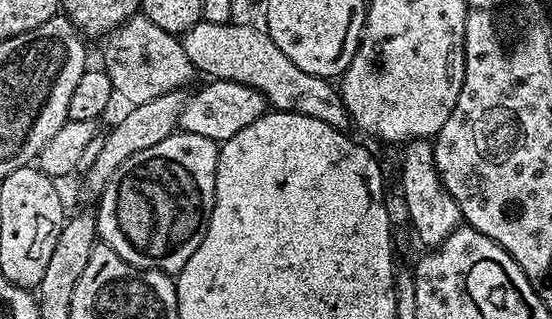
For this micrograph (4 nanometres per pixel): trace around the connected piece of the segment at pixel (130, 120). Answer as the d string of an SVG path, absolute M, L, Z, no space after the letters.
M176 91L161 95L157 99L149 99L149 103L128 108L128 113L112 127L111 134L103 137L104 146L97 161L93 167L89 167L82 178L82 192L87 197L91 196L91 199L98 198L119 166L125 163L125 159L137 155L137 151L146 151L149 147L154 147L156 143L161 143L161 139L176 132L179 129L179 116L183 110L184 100L184 94Z

